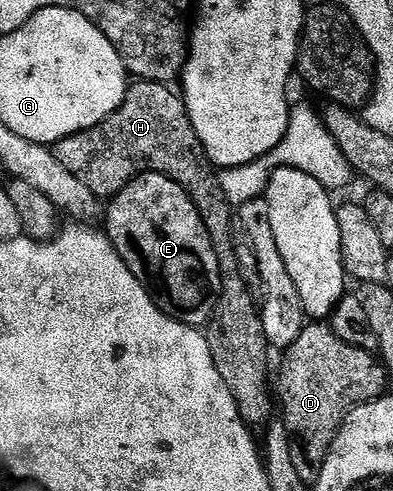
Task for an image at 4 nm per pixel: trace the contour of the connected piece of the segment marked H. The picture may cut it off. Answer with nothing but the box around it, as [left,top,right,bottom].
[52,79,272,426]

